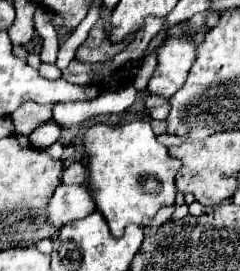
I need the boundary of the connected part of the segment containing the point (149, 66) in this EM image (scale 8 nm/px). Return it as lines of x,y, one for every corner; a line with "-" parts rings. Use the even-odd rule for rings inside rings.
158,48
150,52
146,58
143,58
142,66
139,68
134,78
134,83
132,83
138,91
146,89
148,81
155,70
157,64
157,50

